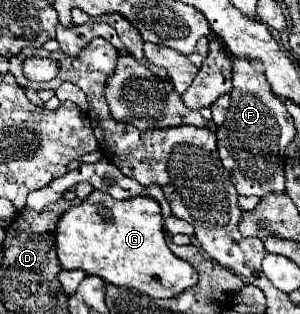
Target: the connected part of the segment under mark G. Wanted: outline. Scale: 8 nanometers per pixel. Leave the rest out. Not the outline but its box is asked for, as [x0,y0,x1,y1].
[56,190,198,298]

